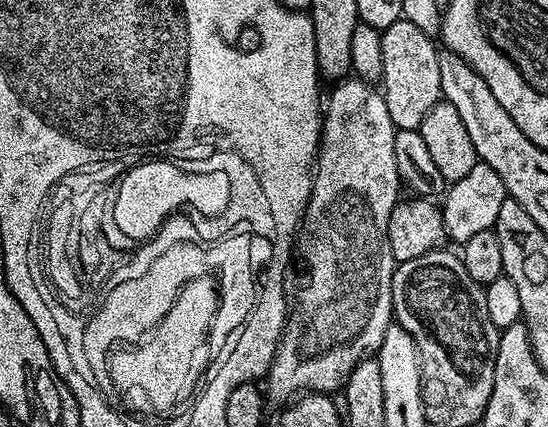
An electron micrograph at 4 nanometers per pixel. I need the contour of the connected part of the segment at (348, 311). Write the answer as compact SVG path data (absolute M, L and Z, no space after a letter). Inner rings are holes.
M344 79L337 85L340 86L326 97L320 147L314 162L312 194L303 215L308 229L298 237L305 246L308 257L306 269L311 277L307 289L300 296L297 312L291 313L284 322L284 332L266 374L267 400L280 406L291 402L294 395L332 395L335 389L336 392L343 390L350 371L354 371L360 361L378 352L382 339L386 339L386 331L394 323L392 276L398 263L390 251L388 224L390 211L394 211L402 190L394 163L397 127L386 111L384 94L379 88L359 79Z

